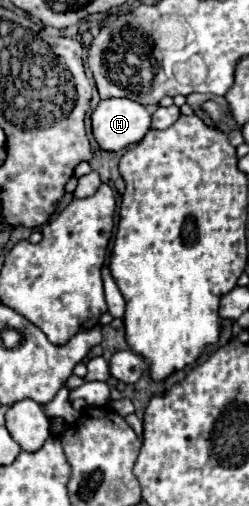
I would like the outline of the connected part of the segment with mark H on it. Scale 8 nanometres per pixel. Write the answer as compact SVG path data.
M128 98L100 100L92 112L92 134L98 146L108 152L118 152L140 142L148 130L148 110Z

